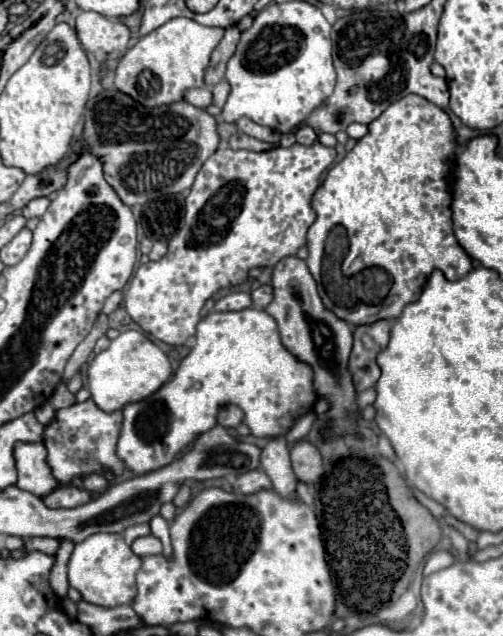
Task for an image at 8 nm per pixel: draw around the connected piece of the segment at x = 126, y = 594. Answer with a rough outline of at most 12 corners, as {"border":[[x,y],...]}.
{"border":[[120,534],[74,546],[68,582],[86,602],[130,604],[136,556]]}

